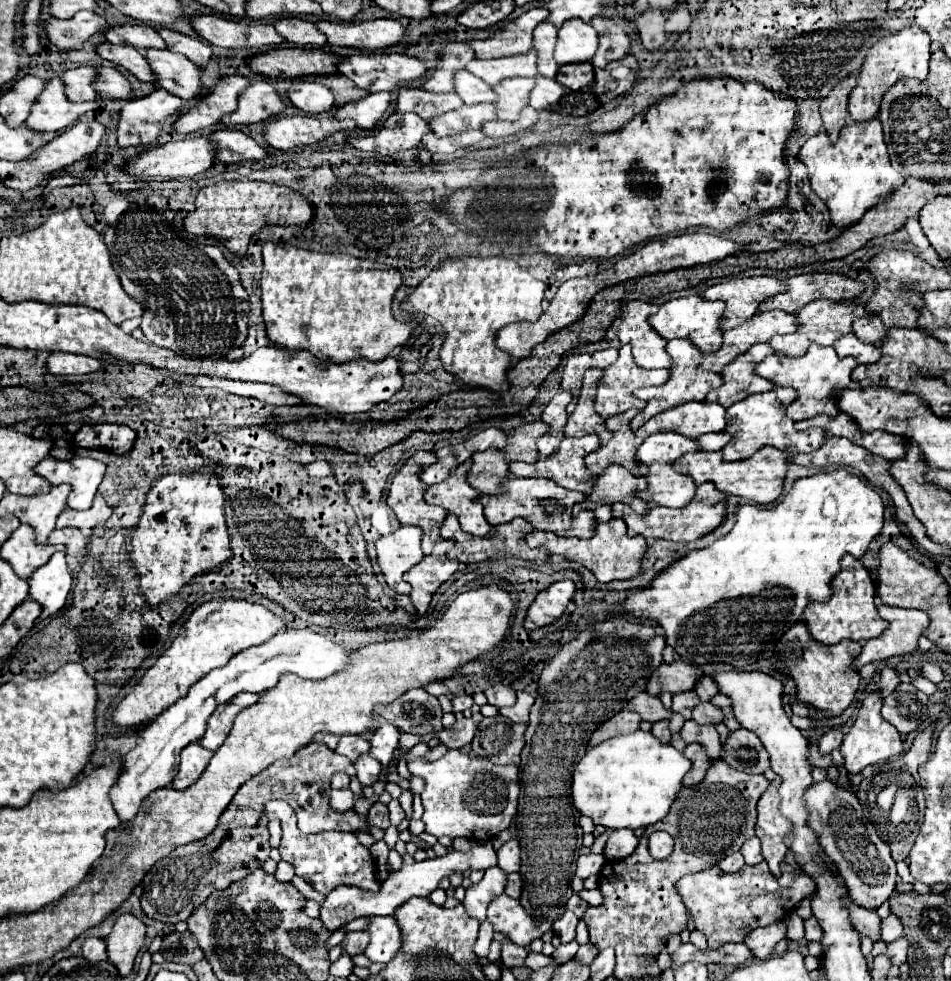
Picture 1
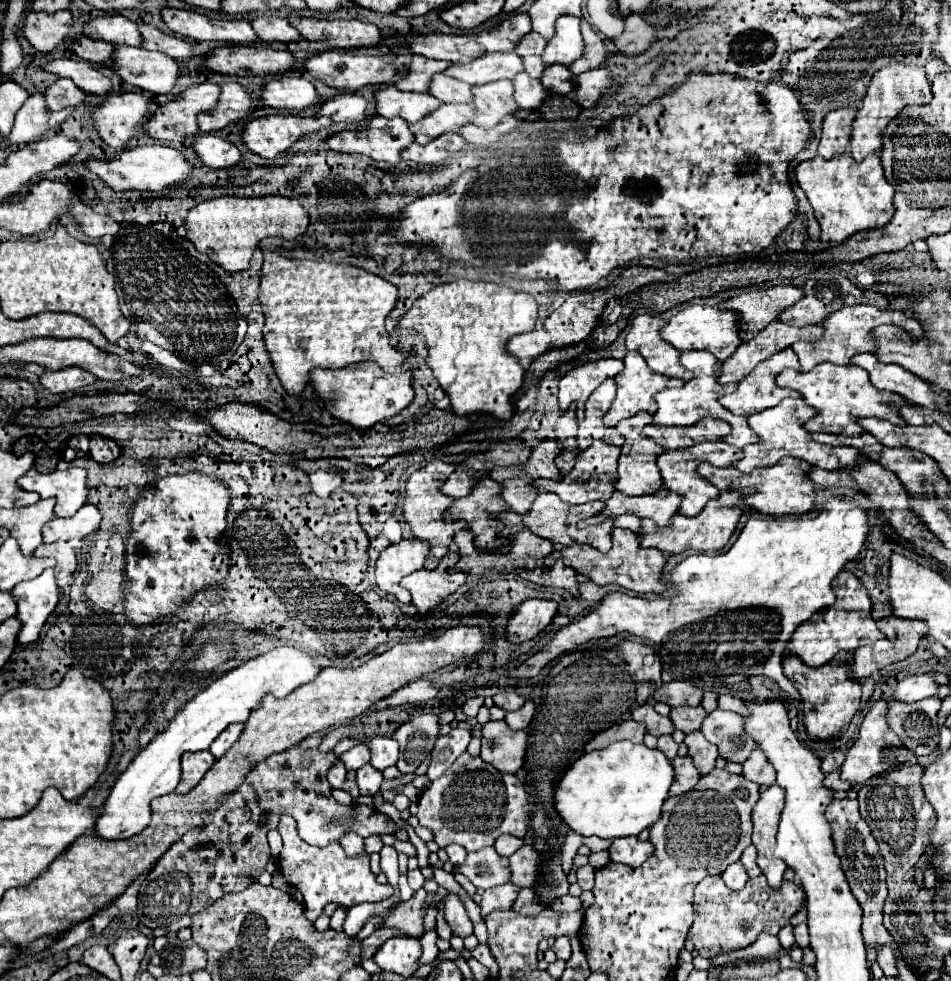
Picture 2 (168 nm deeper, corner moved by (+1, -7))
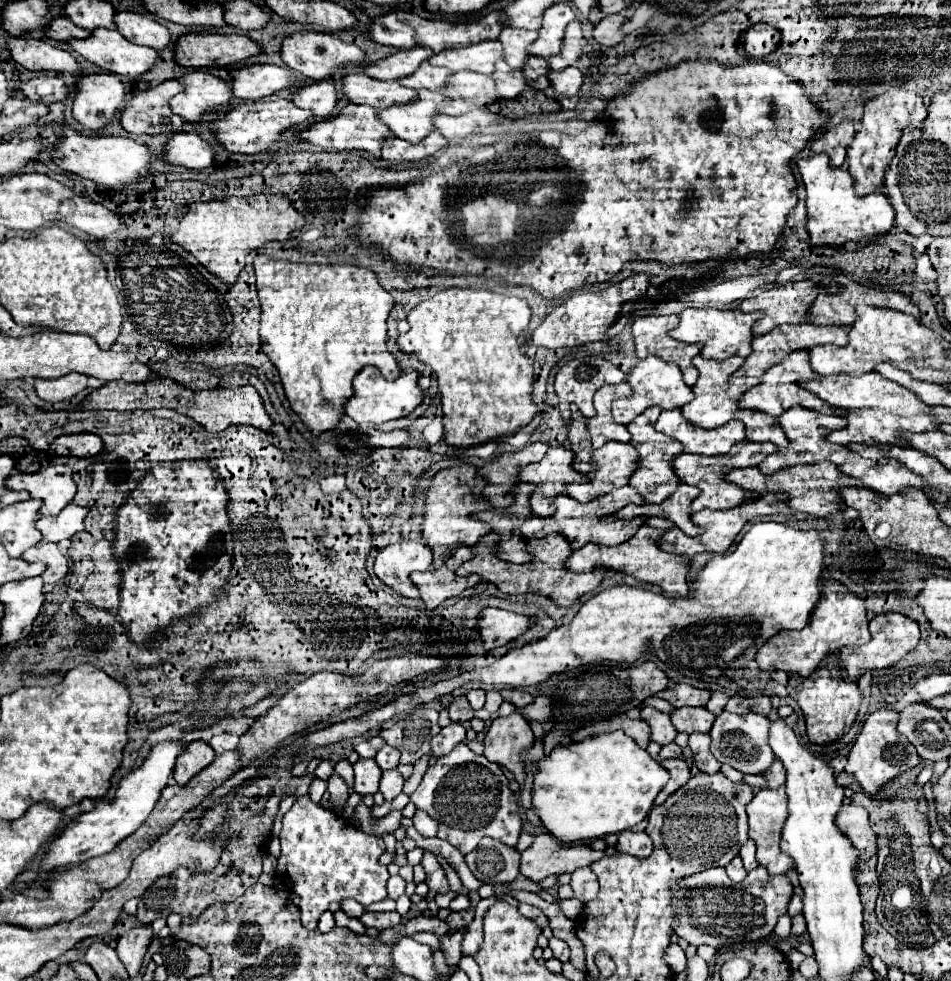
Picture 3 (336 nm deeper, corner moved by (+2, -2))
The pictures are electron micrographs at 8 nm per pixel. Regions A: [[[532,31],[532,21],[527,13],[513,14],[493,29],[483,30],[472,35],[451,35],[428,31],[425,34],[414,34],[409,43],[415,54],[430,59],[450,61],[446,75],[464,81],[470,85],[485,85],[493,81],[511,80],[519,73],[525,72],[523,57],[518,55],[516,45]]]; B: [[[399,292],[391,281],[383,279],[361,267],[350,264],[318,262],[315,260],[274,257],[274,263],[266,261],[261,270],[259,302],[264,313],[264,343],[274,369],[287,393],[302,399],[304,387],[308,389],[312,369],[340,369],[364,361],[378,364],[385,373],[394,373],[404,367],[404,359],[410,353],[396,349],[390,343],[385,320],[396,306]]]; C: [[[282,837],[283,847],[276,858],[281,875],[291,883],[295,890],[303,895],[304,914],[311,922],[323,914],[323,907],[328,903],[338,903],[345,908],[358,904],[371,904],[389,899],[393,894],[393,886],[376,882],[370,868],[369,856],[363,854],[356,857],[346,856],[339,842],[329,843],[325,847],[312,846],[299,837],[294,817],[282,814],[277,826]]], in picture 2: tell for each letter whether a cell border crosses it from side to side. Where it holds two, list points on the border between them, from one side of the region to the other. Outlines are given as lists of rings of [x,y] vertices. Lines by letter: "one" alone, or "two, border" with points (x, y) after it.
A: two, border (514, 52), (488, 52), (470, 62), (455, 62), (453, 64)
B: one
C: one

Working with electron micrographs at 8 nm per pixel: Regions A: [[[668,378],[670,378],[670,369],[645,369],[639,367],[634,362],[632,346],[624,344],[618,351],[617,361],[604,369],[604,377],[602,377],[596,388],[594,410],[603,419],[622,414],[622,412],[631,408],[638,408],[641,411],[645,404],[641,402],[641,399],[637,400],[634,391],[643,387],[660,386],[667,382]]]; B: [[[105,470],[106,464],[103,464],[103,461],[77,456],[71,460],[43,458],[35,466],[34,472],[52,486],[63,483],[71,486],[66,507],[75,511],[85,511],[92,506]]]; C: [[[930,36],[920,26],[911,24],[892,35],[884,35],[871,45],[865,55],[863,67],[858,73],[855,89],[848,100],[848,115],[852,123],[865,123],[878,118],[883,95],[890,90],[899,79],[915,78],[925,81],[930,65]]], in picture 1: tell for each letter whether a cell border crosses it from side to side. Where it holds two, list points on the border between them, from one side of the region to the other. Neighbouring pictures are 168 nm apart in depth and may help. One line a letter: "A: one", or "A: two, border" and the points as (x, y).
A: one
B: one
C: one

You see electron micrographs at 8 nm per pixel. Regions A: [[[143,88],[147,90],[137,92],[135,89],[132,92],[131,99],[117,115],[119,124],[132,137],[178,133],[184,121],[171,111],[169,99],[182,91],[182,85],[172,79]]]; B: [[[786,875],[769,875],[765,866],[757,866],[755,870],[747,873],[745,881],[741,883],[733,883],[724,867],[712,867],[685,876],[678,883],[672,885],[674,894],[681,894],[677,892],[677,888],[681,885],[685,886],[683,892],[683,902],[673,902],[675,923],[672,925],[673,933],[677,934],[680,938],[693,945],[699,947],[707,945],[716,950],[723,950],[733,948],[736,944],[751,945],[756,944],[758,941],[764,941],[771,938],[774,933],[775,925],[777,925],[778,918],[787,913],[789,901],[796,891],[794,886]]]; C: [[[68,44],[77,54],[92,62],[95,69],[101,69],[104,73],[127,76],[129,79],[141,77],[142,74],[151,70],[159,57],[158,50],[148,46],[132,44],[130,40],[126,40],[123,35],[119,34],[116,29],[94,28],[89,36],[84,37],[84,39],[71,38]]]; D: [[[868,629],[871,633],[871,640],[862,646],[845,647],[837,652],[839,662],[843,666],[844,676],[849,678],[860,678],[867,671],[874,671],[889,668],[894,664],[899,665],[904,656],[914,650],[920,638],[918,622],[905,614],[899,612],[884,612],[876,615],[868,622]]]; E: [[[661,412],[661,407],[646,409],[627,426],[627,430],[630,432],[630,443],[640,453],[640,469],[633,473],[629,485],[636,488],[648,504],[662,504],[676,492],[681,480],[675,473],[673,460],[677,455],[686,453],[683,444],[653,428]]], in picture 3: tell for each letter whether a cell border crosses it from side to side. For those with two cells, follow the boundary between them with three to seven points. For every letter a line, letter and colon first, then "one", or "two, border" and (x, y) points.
A: one
B: one
C: one
D: one
E: one

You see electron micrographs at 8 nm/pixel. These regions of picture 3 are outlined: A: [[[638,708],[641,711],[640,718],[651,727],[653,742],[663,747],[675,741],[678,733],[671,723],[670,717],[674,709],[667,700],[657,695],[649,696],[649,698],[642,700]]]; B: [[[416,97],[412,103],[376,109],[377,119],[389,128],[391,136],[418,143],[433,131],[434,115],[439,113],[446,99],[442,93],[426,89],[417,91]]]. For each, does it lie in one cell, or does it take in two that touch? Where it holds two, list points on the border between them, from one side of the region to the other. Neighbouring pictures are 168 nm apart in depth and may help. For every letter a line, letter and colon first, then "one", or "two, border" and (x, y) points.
A: two, border (639, 708), (643, 706), (654, 707), (669, 715)
B: one

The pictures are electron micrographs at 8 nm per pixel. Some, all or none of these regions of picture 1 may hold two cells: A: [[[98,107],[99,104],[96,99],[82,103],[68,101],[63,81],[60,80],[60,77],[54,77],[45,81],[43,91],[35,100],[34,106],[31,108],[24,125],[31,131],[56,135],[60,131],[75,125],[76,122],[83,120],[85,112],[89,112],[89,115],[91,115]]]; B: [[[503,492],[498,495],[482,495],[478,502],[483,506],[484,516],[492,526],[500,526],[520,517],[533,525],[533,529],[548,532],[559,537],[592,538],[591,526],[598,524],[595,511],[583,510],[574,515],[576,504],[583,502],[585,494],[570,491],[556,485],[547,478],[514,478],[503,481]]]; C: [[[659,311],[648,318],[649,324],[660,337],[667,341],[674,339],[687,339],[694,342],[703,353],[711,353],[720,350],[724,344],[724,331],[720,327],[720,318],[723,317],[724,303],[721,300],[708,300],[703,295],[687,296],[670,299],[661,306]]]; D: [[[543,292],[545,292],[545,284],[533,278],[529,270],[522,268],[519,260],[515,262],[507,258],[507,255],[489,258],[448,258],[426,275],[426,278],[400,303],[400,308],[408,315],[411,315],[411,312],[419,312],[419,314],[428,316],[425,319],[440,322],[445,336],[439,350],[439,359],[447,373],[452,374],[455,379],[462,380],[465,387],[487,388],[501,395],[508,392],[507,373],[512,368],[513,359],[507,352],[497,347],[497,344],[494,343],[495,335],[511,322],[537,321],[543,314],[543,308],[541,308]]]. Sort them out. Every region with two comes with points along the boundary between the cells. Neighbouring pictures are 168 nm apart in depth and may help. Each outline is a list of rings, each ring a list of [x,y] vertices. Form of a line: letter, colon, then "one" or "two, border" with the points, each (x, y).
A: one
B: one
C: one
D: one

